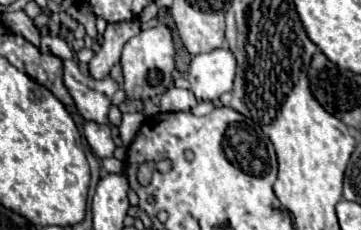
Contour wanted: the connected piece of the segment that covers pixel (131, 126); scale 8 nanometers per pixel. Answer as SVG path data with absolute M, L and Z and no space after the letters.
M128 113L128 115L122 115L122 123L120 123L120 137L122 137L122 145L128 147L136 135L136 131L140 129L144 121L144 115L142 113Z

